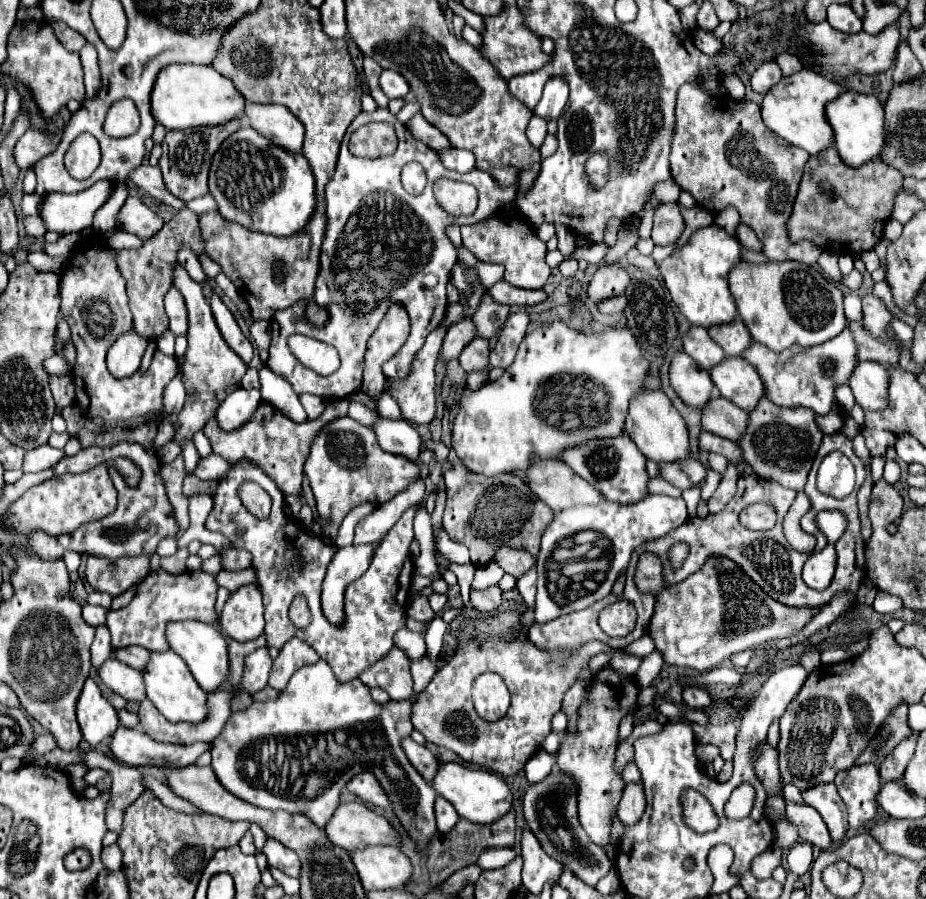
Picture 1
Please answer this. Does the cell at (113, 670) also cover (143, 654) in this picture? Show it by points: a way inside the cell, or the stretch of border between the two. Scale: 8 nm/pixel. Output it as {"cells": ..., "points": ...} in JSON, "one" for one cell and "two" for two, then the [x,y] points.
{"cells":"two","points":[[113,657],[117,658],[119,661],[122,661],[123,663],[126,663],[127,665],[129,665],[129,667],[137,669],[137,671],[143,672]]}

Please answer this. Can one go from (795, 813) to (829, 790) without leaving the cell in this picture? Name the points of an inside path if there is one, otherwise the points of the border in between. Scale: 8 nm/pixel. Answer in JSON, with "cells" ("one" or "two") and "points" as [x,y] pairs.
{"cells":"two","points":[[805,804],[814,807],[821,814],[823,821],[825,821],[825,823],[827,824],[827,829],[831,834],[831,839],[833,839],[834,845]]}

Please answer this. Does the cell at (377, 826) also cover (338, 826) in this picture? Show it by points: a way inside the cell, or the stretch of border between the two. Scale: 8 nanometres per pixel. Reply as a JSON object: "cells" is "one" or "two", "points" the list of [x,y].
{"cells":"one","points":[[357,827]]}

